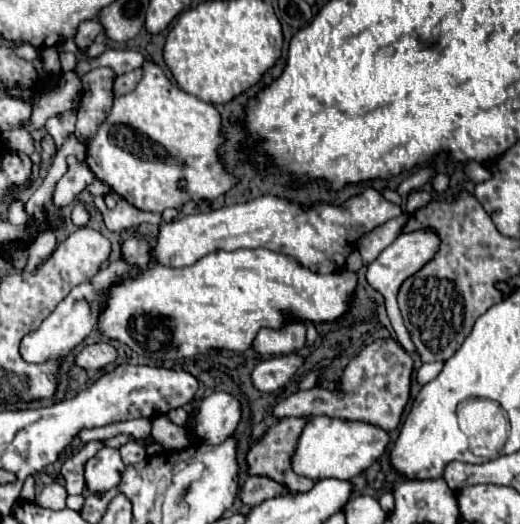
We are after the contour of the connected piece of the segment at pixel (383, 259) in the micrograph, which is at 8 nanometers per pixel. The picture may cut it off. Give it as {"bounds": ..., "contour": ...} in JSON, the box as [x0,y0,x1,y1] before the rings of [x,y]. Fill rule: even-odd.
{"bounds":[366,230,438,352],"contour":[[[426,230],[426,232],[412,232],[412,234],[400,234],[386,250],[380,252],[380,256],[366,270],[368,284],[384,296],[384,300],[386,300],[386,311],[388,318],[390,318],[392,328],[396,336],[398,336],[398,342],[408,352],[416,352],[416,348],[414,348],[414,344],[410,340],[410,334],[408,334],[408,330],[404,326],[403,318],[398,307],[398,290],[400,290],[402,282],[408,276],[412,276],[414,272],[418,272],[418,268],[422,268],[422,264],[426,264],[426,260],[430,260],[430,256],[434,256],[436,250],[438,250],[438,236],[434,236],[430,230]]]}

